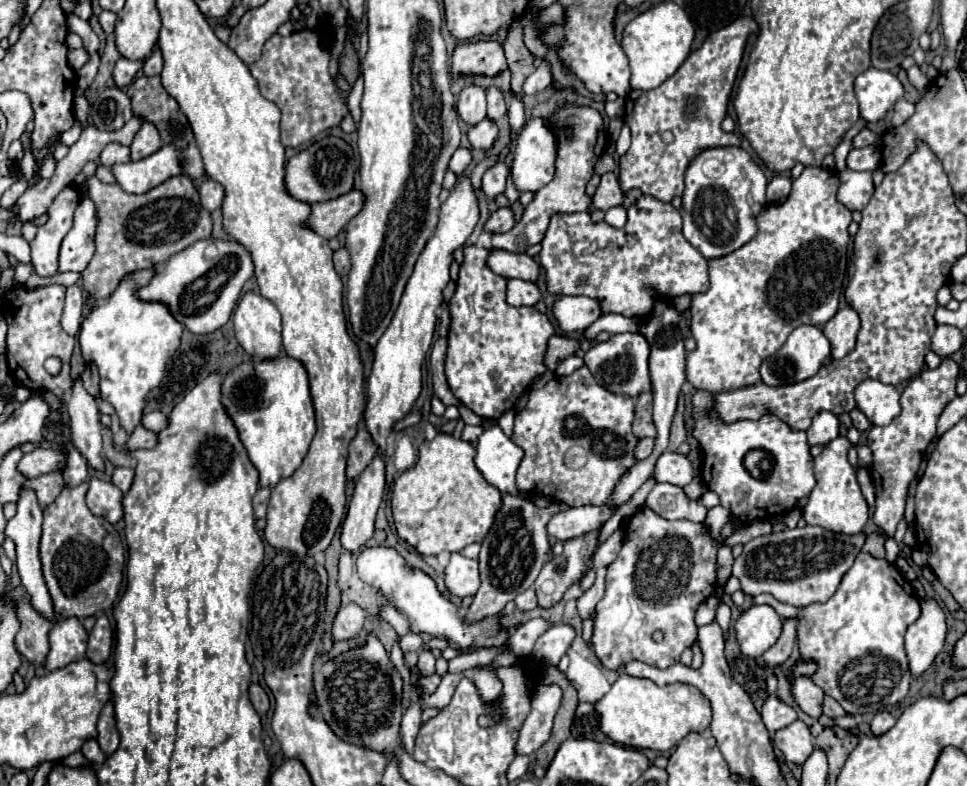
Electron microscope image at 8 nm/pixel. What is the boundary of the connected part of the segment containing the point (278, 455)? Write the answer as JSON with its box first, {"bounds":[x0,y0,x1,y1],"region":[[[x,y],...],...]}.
{"bounds":[223,356,315,488],"region":[[[289,356],[239,364],[223,380],[223,406],[237,426],[253,466],[259,470],[263,488],[277,486],[303,464],[315,436],[315,412],[303,364]]]}

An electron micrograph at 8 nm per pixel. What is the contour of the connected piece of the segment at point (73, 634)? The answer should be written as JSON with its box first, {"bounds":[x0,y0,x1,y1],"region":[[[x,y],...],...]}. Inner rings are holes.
{"bounds":[45,618,87,670],"region":[[[77,618],[59,620],[49,632],[51,650],[45,660],[47,670],[65,668],[71,662],[79,662],[87,652],[87,632]]]}

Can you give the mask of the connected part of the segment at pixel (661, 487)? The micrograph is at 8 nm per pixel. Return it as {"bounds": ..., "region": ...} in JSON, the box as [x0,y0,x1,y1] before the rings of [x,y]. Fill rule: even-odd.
{"bounds":[645,484,707,522],"region":[[[655,484],[645,504],[667,520],[685,518],[691,522],[703,522],[707,514],[707,508],[701,504],[701,500],[691,500],[683,488],[673,484]]]}

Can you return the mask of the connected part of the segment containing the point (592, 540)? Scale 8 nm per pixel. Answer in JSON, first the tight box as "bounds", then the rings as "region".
{"bounds":[533,532,597,608],"region":[[[589,532],[587,536],[565,542],[563,554],[547,562],[533,584],[533,588],[537,590],[539,606],[549,608],[563,598],[565,590],[581,578],[581,566],[583,572],[591,568],[591,556],[595,548],[597,532]]]}

